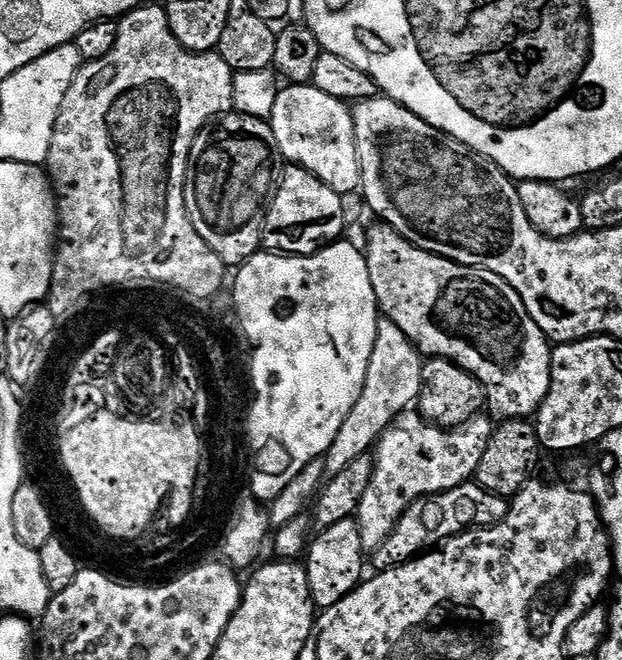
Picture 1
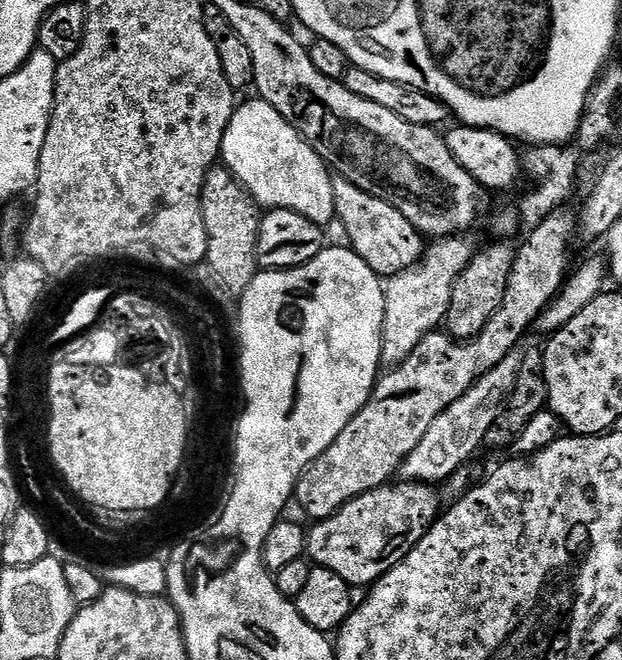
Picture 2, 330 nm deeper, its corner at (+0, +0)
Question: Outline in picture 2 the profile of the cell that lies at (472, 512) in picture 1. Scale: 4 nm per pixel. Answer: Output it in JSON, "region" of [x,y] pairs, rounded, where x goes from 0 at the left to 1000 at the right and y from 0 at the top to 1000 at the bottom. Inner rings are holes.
{"region":[[[638,730],[616,733],[611,739],[595,742],[545,770],[529,788],[506,789],[494,802],[495,827],[492,842],[510,861],[527,861],[543,876],[550,876],[568,892],[590,892],[605,883],[613,873],[640,858],[659,839],[666,827],[693,803],[709,780],[707,752],[693,733],[667,730]]]}

